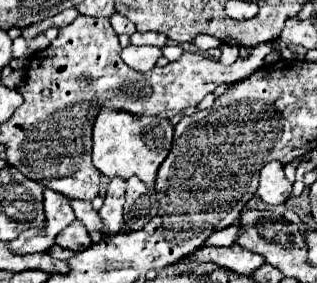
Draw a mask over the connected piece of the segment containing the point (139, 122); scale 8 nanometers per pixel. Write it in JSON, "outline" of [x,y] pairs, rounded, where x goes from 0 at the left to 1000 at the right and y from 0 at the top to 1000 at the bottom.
{"outline":[[[319,382],[293,438],[293,580],[331,622],[445,629],[464,657],[489,650],[489,615],[546,495],[546,438],[514,410],[420,410],[413,396],[369,396]]]}

